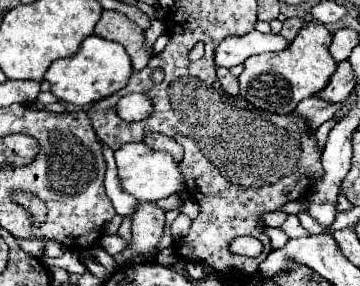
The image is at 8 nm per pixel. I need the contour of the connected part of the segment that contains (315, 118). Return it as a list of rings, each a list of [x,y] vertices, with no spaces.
[[[306,98],[302,102],[298,102],[298,106],[294,108],[294,116],[302,116],[308,124],[308,130],[316,130],[320,124],[324,124],[326,120],[330,120],[334,116],[336,110],[340,110],[342,104],[330,104],[330,102],[324,102],[320,98]]]

